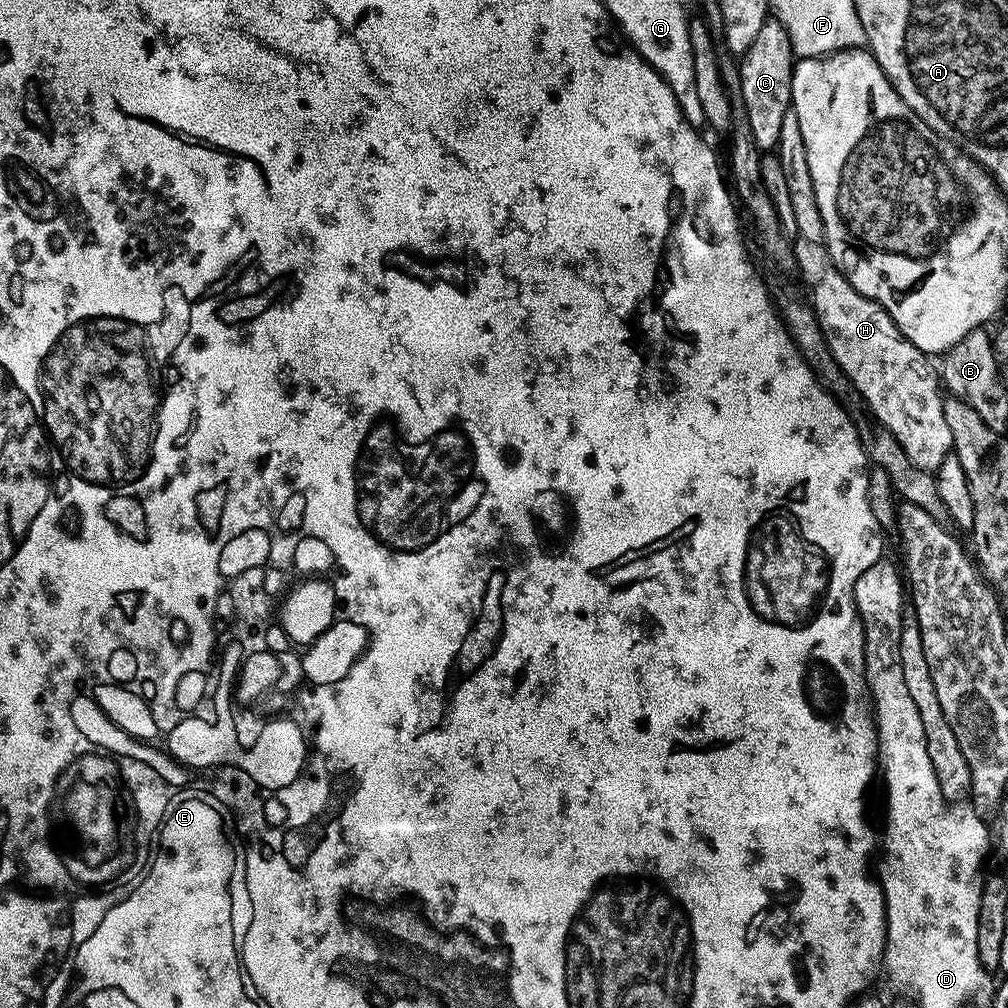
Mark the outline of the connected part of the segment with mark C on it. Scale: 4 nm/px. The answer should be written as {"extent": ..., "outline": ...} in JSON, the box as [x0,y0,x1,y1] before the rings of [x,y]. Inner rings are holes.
{"extent":[739,18,793,153],"outline":[[[775,18],[758,30],[758,38],[750,42],[750,50],[746,50],[739,61],[740,93],[750,122],[750,134],[754,134],[754,142],[761,153],[771,153],[778,142],[778,134],[782,134],[782,118],[786,118],[792,102],[793,63],[790,38]]]}

